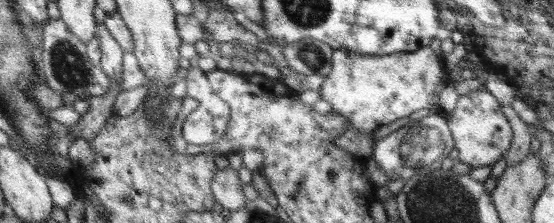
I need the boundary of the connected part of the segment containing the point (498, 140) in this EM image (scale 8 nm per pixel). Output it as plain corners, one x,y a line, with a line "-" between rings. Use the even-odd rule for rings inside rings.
486,87
473,91
468,95
458,97
456,108
452,112
443,113
446,123
451,131
451,143
459,151
459,159
462,163
471,165
474,168
482,166
492,166
496,161
506,154
513,138
513,131
508,122
508,118
502,114
502,107
496,97
486,89

